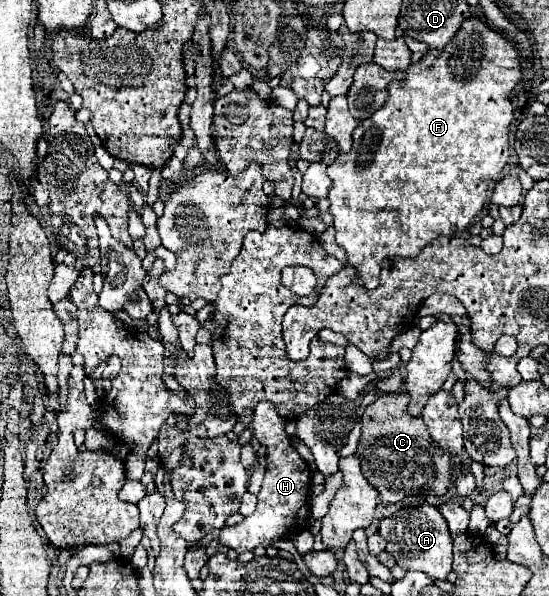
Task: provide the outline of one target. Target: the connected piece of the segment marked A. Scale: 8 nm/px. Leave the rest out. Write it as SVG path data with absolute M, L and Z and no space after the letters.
M432 504L412 506L408 510L400 510L380 522L380 536L388 542L386 552L394 556L396 564L402 570L420 570L430 578L446 580L452 570L452 536L448 532L448 524L444 516Z

